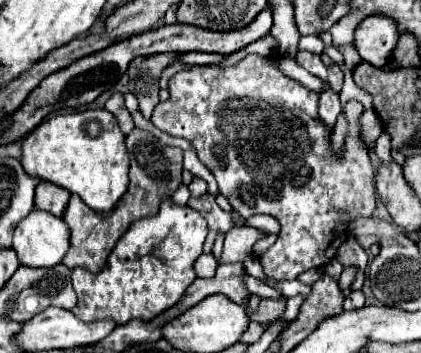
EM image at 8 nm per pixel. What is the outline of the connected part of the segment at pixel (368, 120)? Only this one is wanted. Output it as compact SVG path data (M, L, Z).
M369 109L369 111L363 113L363 117L361 117L361 129L363 129L361 135L365 137L365 143L369 143L369 147L373 147L375 139L383 131L383 125L381 125L381 121L379 121L379 117L377 117L377 113L373 109Z

